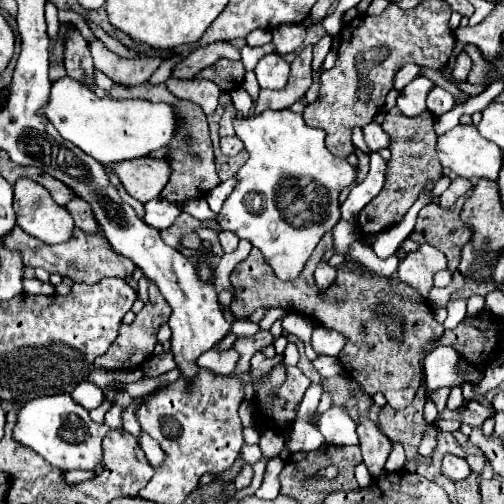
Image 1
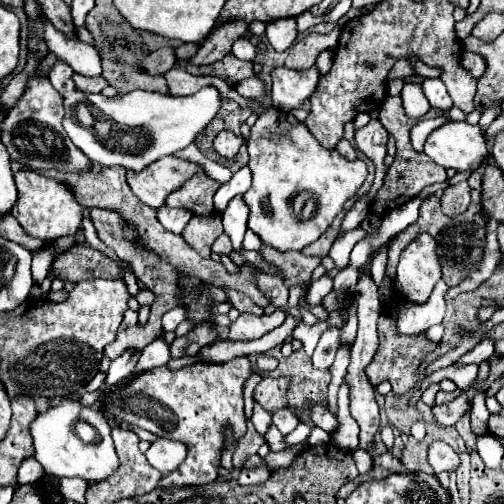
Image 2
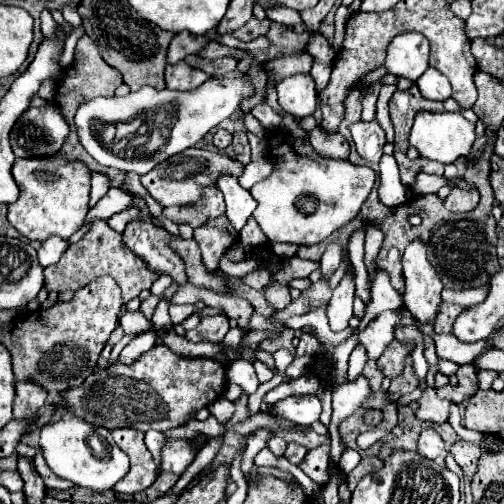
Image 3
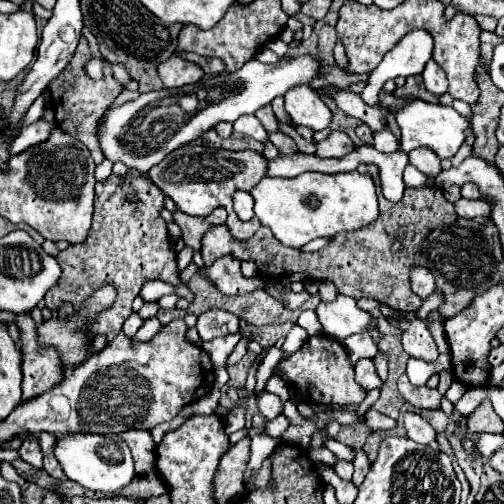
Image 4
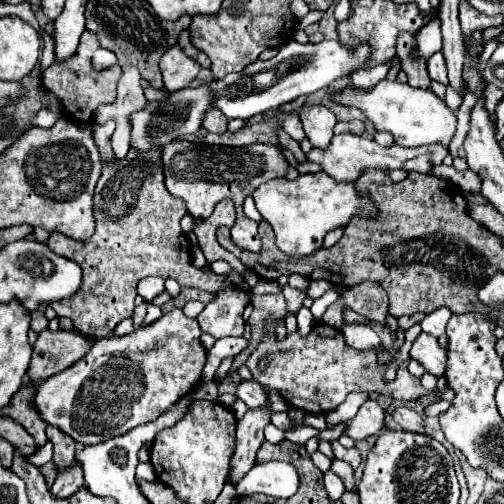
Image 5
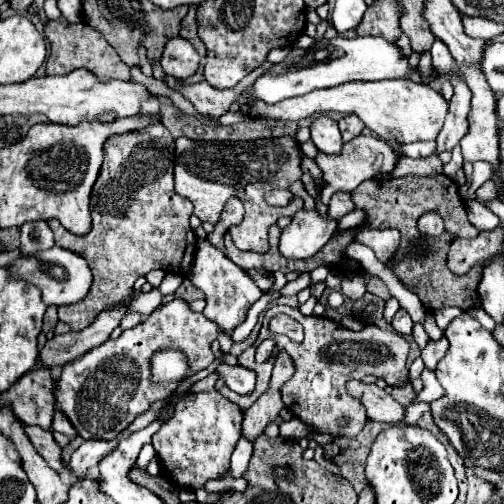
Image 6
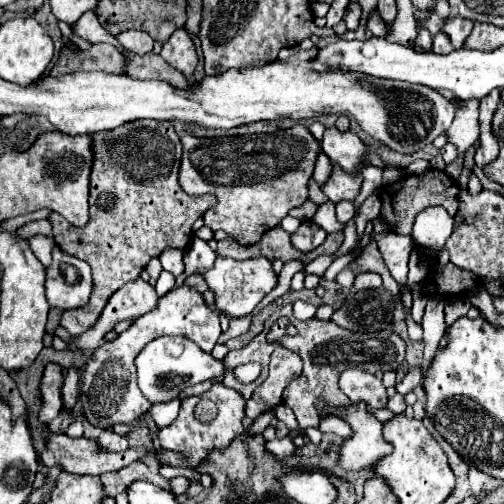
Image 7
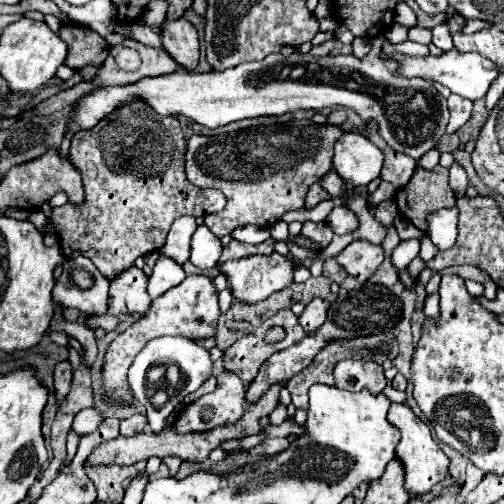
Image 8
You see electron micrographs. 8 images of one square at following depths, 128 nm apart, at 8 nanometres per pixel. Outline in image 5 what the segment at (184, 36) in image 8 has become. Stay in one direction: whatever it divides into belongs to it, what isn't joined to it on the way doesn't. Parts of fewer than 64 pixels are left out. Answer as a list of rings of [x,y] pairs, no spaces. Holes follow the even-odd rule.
[[[174,46],[160,58],[160,72],[164,78],[164,86],[174,92],[190,86],[190,82],[200,72],[200,64],[188,58],[178,46]]]

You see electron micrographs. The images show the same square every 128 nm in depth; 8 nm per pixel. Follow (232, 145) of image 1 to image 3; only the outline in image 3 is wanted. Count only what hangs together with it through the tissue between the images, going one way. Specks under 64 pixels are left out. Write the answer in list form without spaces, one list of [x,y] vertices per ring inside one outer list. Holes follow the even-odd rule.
[[[216,130],[212,144],[214,144],[218,150],[226,150],[230,142],[232,142],[232,134],[230,134],[228,130]]]

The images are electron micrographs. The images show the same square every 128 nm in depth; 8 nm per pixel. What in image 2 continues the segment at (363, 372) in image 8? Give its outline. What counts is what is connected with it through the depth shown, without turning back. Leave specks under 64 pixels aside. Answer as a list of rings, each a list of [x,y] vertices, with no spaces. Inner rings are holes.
[[[434,442],[428,450],[428,462],[436,474],[454,472],[460,466],[458,454],[446,442]]]

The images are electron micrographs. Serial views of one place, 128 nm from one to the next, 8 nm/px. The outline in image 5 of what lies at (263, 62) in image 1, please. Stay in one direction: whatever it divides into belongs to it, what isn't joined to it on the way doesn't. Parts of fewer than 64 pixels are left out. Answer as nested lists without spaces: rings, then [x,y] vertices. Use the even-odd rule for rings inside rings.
[[[304,104],[298,116],[300,116],[300,122],[304,126],[304,132],[310,138],[312,146],[326,148],[330,144],[332,136],[334,136],[332,128],[336,124],[336,118],[334,118],[332,110],[326,108],[326,106]]]

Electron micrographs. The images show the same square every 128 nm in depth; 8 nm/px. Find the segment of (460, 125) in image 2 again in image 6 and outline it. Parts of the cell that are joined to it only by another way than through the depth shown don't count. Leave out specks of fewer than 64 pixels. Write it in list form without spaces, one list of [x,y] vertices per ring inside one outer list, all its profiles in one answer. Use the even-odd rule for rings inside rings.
[[[384,80],[384,82],[348,82],[336,88],[314,90],[306,96],[288,98],[278,104],[256,102],[248,108],[248,114],[258,118],[280,118],[280,120],[300,120],[312,114],[324,112],[344,112],[356,114],[376,136],[386,142],[418,142],[418,140],[436,140],[442,130],[444,118],[448,114],[448,102],[428,84],[412,80]]]

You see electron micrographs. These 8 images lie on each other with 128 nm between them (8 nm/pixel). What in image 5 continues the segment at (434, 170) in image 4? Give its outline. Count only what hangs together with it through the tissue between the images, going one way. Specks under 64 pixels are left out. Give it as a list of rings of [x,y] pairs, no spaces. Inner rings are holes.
[[[336,134],[332,138],[332,144],[328,148],[312,148],[306,158],[310,162],[318,162],[326,174],[330,174],[334,180],[356,180],[364,168],[382,168],[382,170],[408,170],[408,172],[420,172],[420,174],[430,174],[436,164],[442,162],[442,158],[448,154],[448,150],[440,144],[432,146],[418,146],[418,148],[402,148],[402,146],[392,146],[392,148],[382,148],[374,140],[362,138],[362,136],[352,136],[352,134]]]

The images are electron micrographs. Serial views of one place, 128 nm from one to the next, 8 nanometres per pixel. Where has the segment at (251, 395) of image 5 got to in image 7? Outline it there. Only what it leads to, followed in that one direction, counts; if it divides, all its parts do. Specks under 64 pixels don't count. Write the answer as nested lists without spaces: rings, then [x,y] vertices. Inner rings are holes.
[[[164,336],[164,338],[152,340],[144,348],[144,352],[138,354],[136,368],[138,368],[138,386],[152,404],[170,402],[170,400],[178,398],[184,388],[204,382],[204,380],[218,380],[226,372],[224,362],[214,360],[212,354],[200,350],[196,344],[192,344],[192,340],[180,338],[180,336]],[[244,364],[236,368],[236,378],[240,378],[242,384],[250,384],[260,376],[260,366],[258,364]],[[166,380],[170,384],[174,382],[174,388],[166,386]]]

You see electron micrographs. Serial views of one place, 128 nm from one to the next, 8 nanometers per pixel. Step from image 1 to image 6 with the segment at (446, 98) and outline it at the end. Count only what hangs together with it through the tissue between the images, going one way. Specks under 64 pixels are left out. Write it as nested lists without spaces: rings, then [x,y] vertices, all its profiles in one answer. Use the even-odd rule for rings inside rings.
[[[434,40],[430,54],[432,54],[432,66],[434,66],[434,70],[440,72],[440,76],[446,76],[452,70],[452,64],[454,64],[454,58],[448,52],[446,44],[442,40]]]

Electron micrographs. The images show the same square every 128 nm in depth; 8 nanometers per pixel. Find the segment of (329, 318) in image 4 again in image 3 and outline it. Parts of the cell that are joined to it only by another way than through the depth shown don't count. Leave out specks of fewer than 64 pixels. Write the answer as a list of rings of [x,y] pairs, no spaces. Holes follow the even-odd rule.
[[[346,272],[340,284],[332,292],[328,304],[328,318],[332,332],[342,332],[348,328],[348,320],[353,317],[354,272]]]

